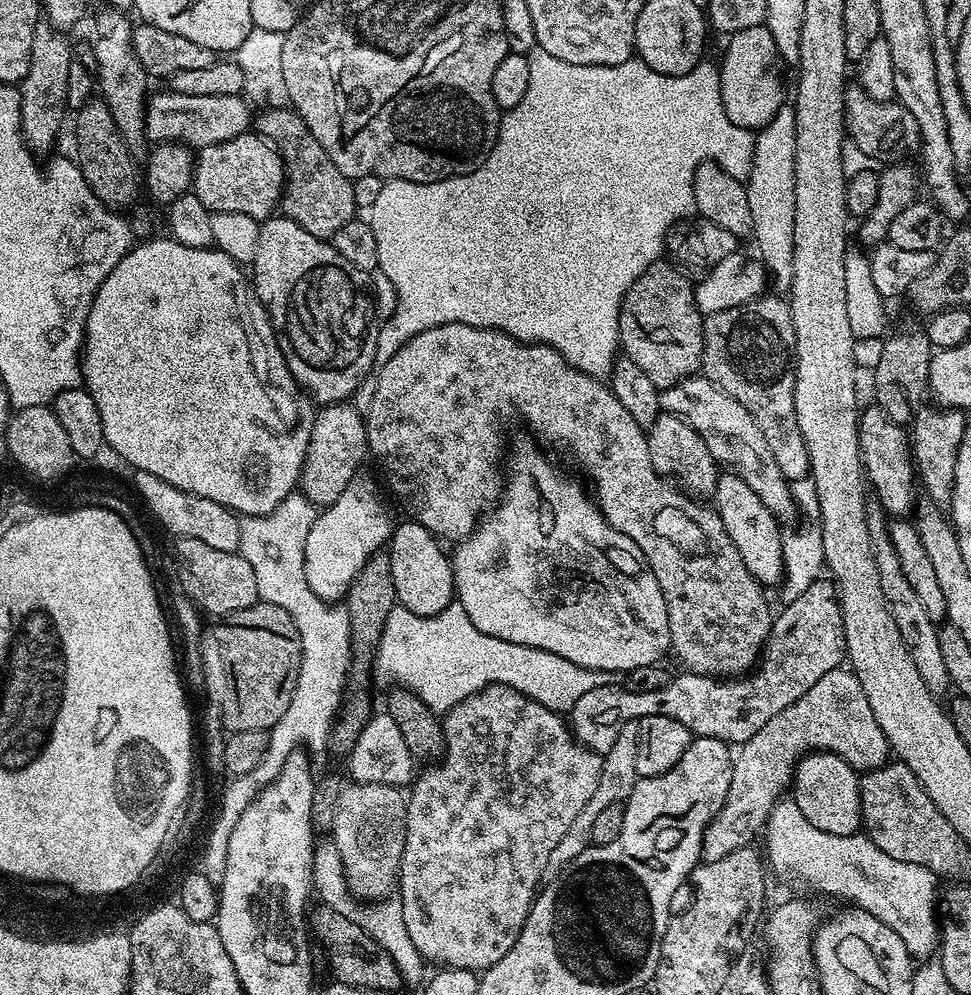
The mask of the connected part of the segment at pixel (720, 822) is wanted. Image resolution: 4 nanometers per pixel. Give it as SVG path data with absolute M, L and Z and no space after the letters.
M847 667L822 674L798 702L790 702L790 706L786 706L782 714L774 714L754 738L735 749L726 802L704 832L700 851L703 862L718 862L718 858L726 858L730 850L749 847L755 836L757 839L770 810L789 791L796 761L813 750L832 752L857 770L879 768L889 763L886 734L882 734L882 726L878 726L858 678Z

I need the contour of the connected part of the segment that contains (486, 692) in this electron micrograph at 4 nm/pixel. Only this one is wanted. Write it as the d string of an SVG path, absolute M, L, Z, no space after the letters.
M491 684L474 694L470 694L462 702L458 702L450 711L443 713L442 725L444 733L444 751L438 762L433 763L424 773L417 775L410 785L406 796L408 817L406 818L406 838L402 850L402 862L398 877L398 895L402 902L402 918L406 922L406 934L410 934L410 942L418 950L418 954L429 965L444 965L450 968L465 968L477 974L485 968L494 966L498 958L506 958L510 946L518 938L520 928L532 908L532 901L538 895L538 889L546 876L546 862L550 858L550 850L562 842L562 834L570 830L574 818L586 802L590 802L594 790L598 790L598 778L602 774L603 755L591 752L582 746L572 735L565 717L559 712L552 712L546 706L534 702L505 684Z

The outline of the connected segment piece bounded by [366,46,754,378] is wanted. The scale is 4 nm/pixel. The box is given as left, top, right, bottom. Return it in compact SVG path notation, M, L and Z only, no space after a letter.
M539 46L533 48L527 54L527 58L528 65L530 66L530 86L526 86L526 94L522 94L522 102L518 102L518 106L507 109L503 113L494 146L490 150L486 162L482 162L482 166L478 166L478 170L474 170L465 176L451 176L445 180L435 180L429 184L415 184L409 180L385 180L382 190L379 191L378 198L375 199L372 208L367 213L366 219L370 227L374 230L374 239L378 241L378 271L386 274L386 278L390 278L390 282L394 282L394 290L396 291L396 309L394 310L394 314L389 320L383 321L376 330L377 365L386 363L406 341L414 338L414 334L422 334L422 330L430 330L434 326L442 326L443 324L465 324L466 326L474 326L475 328L495 328L497 332L504 332L506 335L513 336L516 340L526 344L545 344L554 349L558 354L562 354L562 358L572 368L576 368L580 372L585 372L588 376L597 378L607 377L611 373L614 357L617 355L615 352L618 352L620 348L620 303L624 301L628 287L648 267L661 259L660 243L663 242L664 235L668 232L668 227L671 224L678 223L679 220L686 219L690 214L693 215L696 203L694 202L694 194L692 193L692 176L696 172L696 167L702 162L715 162L723 168L726 174L737 178L747 177L748 171L752 169L753 133L747 128L740 128L734 122L730 122L730 118L726 118L726 110L722 106L722 94L720 93L720 70L715 63L707 64L707 62L701 62L697 64L694 70L690 70L686 74L682 74L681 76L667 76L666 74L658 74L654 70L650 70L639 58L633 58L621 64L615 64L614 66L578 66L570 62L562 62L560 58L554 58L545 48Z

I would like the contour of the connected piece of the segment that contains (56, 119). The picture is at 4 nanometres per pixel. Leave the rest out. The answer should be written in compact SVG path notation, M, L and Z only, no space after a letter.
M41 18L34 26L34 42L32 43L32 61L30 70L19 81L20 93L20 134L24 144L33 154L48 152L56 144L56 135L64 124L66 113L68 71L74 63L74 48L68 45L63 31L57 30Z

